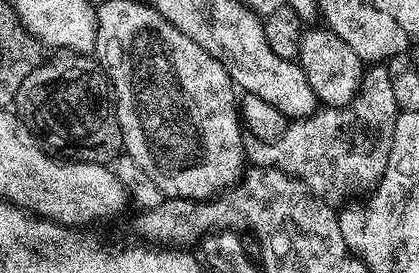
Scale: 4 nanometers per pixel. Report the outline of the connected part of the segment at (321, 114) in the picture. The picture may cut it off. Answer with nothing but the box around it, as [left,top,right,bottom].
[244,64,402,200]

